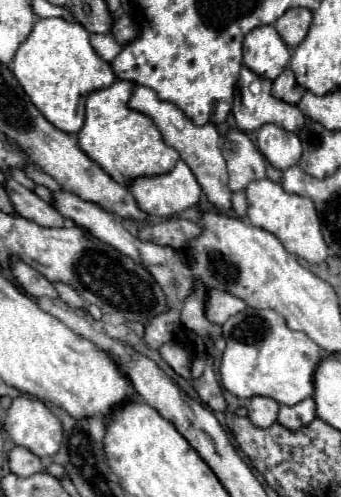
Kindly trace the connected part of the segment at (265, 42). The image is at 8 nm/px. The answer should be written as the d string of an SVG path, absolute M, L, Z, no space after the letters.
M259 26L243 40L243 64L267 80L277 78L289 58L291 52L273 26Z

